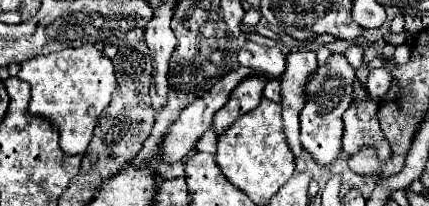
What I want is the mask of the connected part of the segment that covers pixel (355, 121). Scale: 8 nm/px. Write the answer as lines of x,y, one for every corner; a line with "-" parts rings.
354,101
344,113
344,155
346,159
358,153
362,147
372,147
382,163
390,161
392,147
384,137
378,123
376,101

